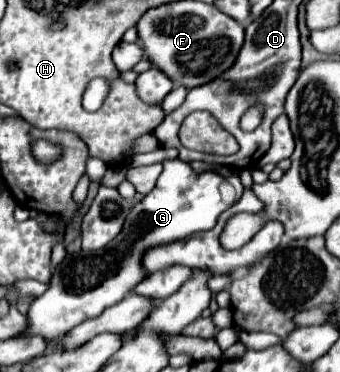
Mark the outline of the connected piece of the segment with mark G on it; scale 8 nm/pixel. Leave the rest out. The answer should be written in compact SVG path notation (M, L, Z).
M165 159L163 173L149 195L145 195L125 217L121 233L101 251L67 253L65 259L53 267L49 289L37 297L29 309L29 331L25 335L41 335L57 339L75 325L93 319L103 309L119 303L125 295L147 279L143 255L159 245L175 243L199 231L215 227L217 217L237 203L243 195L243 185L237 175L193 175L189 165L179 159Z

